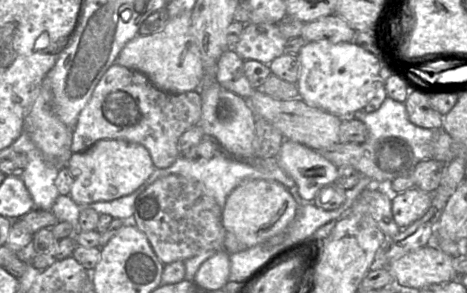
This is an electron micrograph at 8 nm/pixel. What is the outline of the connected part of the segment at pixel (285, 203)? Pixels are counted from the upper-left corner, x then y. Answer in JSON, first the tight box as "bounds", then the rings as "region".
{"bounds":[222,179,298,247],"region":[[[249,179],[238,185],[228,196],[222,210],[222,224],[242,245],[254,247],[285,231],[296,217],[298,203],[280,182],[268,179]]]}

